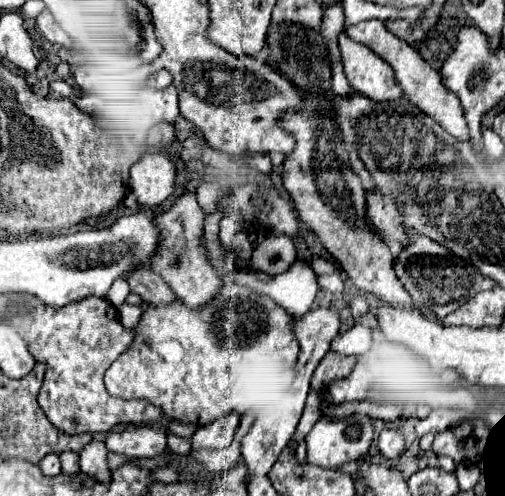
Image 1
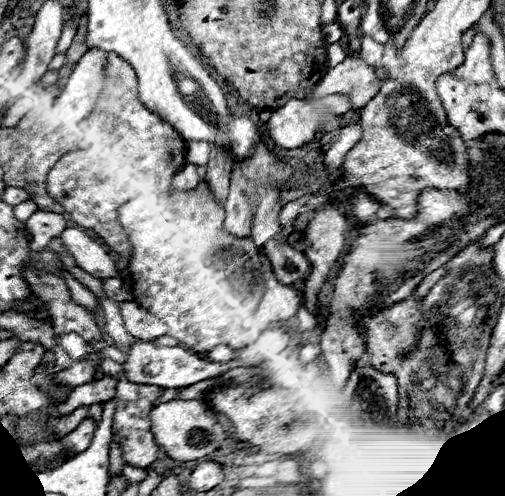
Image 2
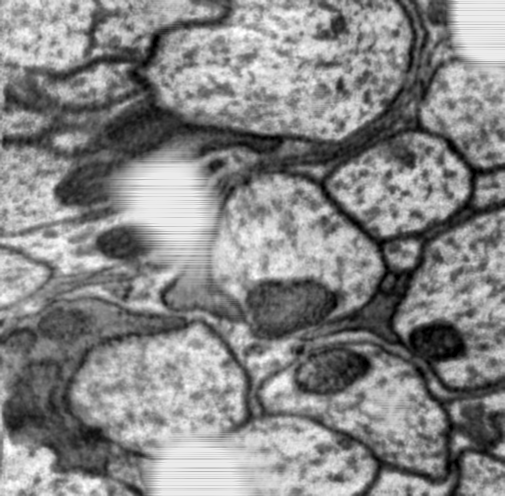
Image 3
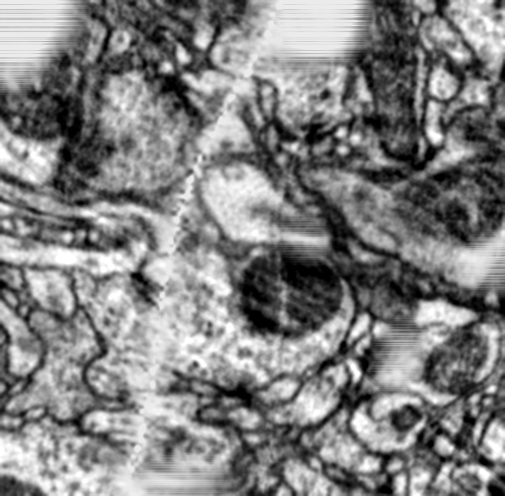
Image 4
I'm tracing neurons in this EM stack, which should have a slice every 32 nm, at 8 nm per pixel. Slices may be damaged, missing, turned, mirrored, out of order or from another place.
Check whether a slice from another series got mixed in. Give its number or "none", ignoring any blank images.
3

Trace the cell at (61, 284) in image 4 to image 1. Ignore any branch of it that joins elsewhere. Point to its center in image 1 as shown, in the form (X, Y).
(11, 351)

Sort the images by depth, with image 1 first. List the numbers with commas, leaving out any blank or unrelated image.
1, 2, 4

